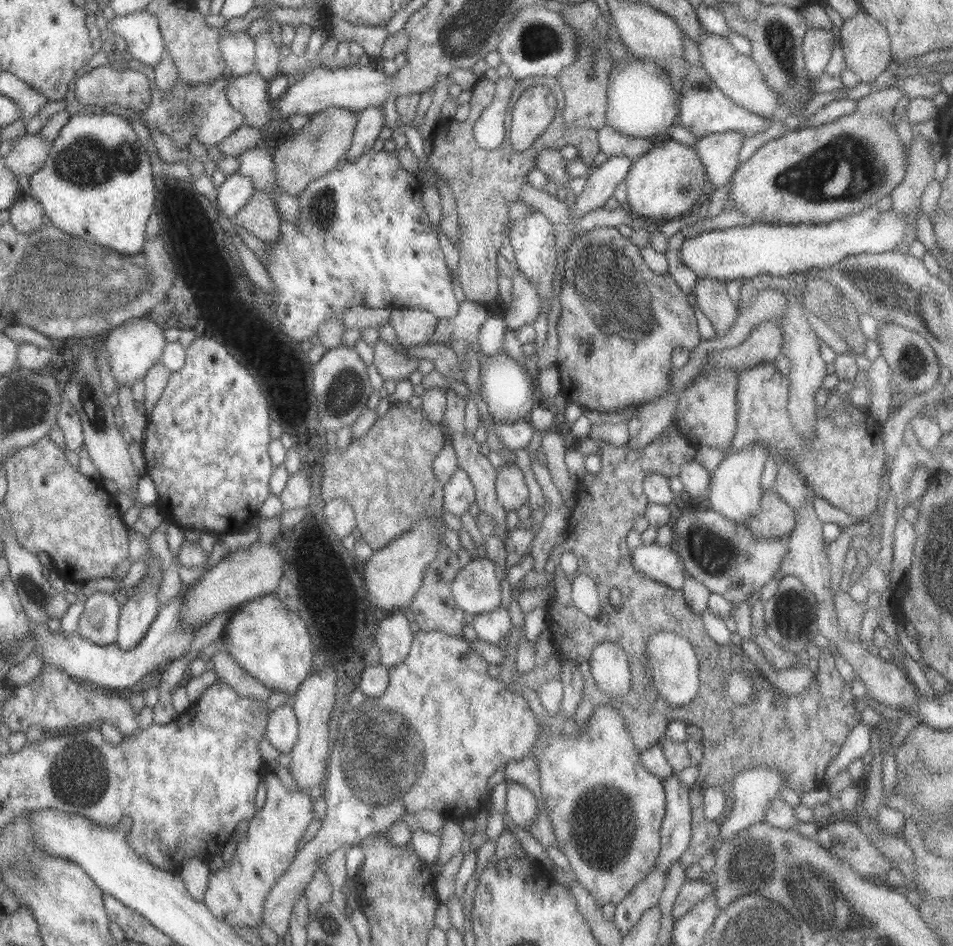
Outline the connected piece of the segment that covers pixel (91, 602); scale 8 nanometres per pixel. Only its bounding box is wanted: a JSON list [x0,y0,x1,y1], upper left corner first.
[76,592,119,645]

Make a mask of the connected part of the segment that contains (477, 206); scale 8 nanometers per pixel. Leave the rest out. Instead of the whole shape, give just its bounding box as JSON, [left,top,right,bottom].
[426,76,599,305]

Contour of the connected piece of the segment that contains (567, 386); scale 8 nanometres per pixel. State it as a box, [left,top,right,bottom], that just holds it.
[554,227,700,412]

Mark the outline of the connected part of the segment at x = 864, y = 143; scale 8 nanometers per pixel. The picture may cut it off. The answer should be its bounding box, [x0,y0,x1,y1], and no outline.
[728,111,906,225]

